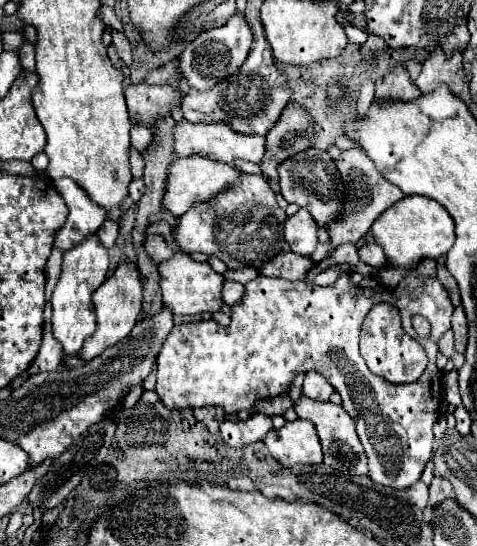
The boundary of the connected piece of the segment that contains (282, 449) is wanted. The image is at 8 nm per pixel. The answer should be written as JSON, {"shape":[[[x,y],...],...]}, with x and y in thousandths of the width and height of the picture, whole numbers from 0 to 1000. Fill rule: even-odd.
{"shape":[[[610,771],[589,786],[564,789],[551,811],[560,815],[572,841],[581,841],[593,855],[614,852],[665,852],[677,844],[677,826],[669,800],[660,793],[660,778],[652,771]]]}

